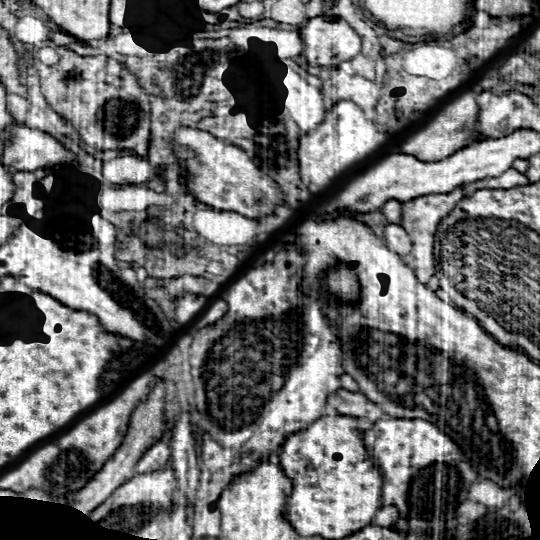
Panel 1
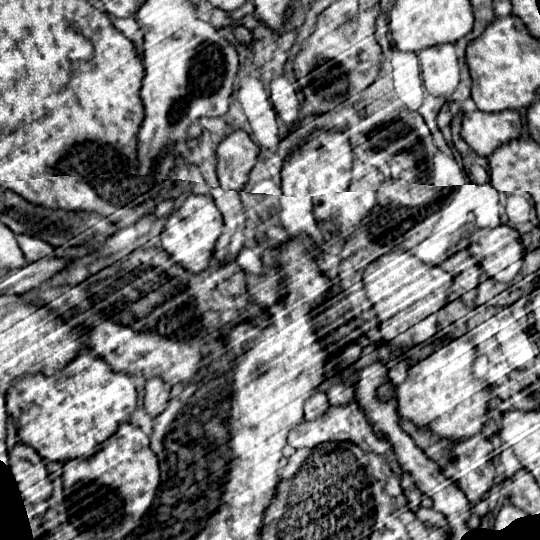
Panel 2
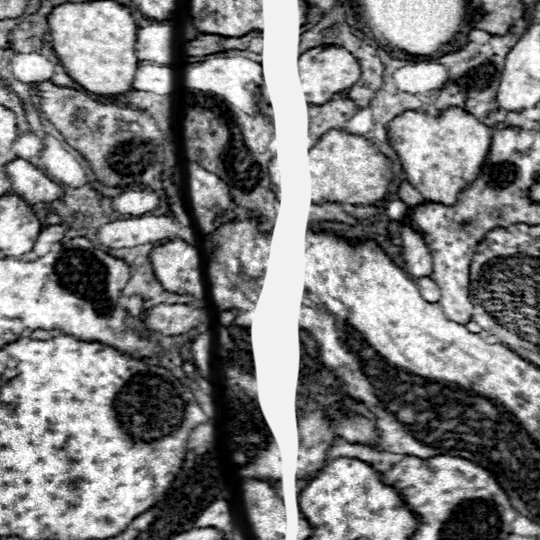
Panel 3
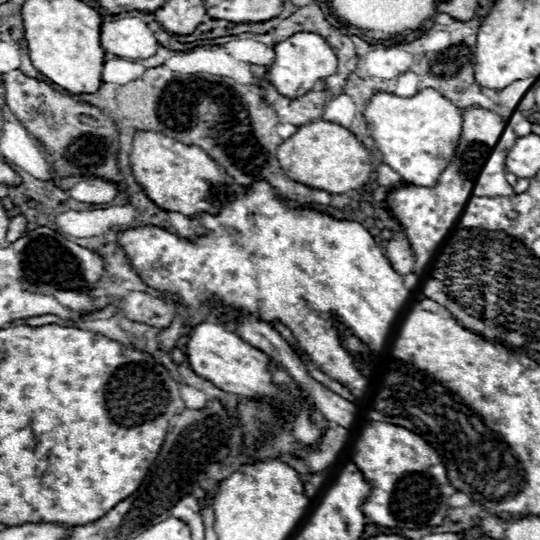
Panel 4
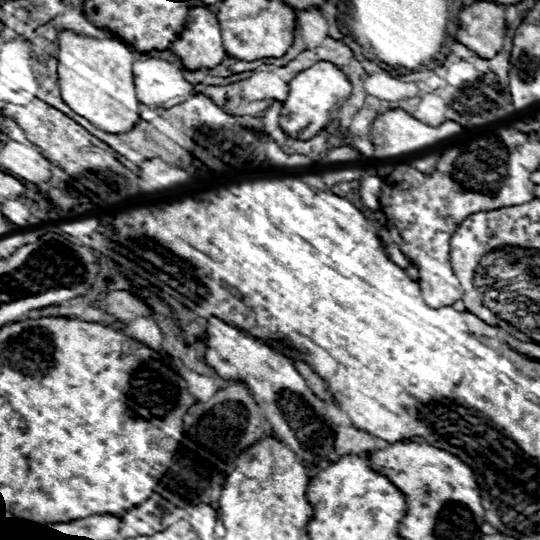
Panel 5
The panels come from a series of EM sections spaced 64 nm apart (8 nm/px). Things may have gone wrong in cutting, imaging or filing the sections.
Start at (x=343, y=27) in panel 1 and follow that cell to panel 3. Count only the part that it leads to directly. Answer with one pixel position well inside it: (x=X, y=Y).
(x=327, y=70)

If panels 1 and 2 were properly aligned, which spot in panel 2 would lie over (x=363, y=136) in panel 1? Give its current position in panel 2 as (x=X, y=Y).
(x=429, y=306)

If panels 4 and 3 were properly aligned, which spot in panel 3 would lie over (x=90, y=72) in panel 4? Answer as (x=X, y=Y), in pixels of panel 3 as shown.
(x=125, y=81)

